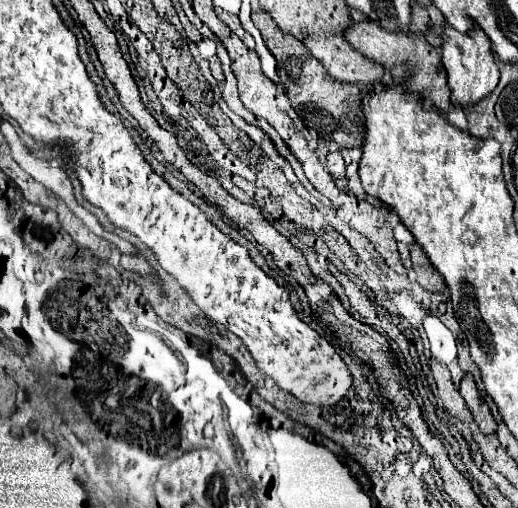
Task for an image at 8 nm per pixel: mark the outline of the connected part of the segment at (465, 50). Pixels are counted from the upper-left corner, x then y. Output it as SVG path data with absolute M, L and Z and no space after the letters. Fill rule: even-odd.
M446 28L444 30L444 46L442 46L442 66L448 74L452 106L458 106L458 108L478 104L482 98L492 94L492 90L496 88L498 78L500 78L496 58L490 50L490 40L480 28L474 28L474 32L468 32L468 34L460 34L452 28Z

